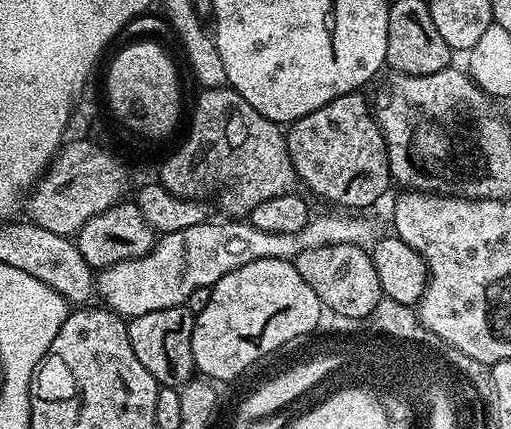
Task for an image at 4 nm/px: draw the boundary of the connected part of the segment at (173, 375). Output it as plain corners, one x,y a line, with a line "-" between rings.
184,305
170,309
154,309
154,313
142,313
131,316
128,323
128,336
130,345
134,349
134,357
142,361
142,365
156,378
160,387
175,387
177,389
189,383
196,371
196,362
192,356
192,325
194,316

